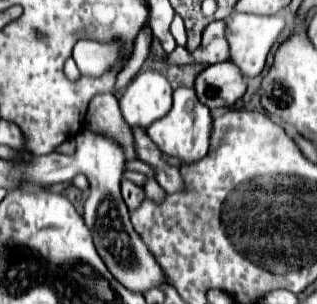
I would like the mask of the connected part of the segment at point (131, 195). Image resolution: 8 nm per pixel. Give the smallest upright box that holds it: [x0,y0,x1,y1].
[121,181,145,209]

